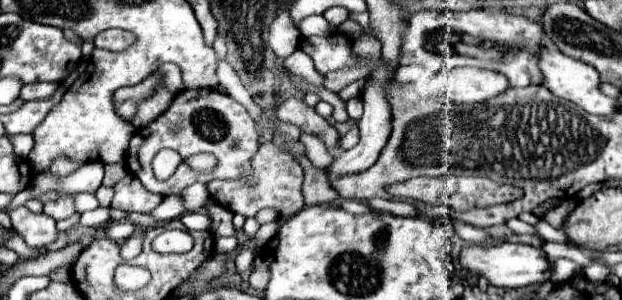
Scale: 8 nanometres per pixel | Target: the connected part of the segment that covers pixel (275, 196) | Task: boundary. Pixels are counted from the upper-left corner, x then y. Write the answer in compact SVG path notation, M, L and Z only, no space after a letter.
M273 142L259 146L257 154L251 160L249 178L257 178L253 186L247 186L243 180L213 180L207 184L207 188L211 192L211 198L215 198L221 206L243 216L255 216L261 208L271 206L279 210L281 218L289 218L305 206L301 194L303 168L297 164L297 160L291 154L285 154L279 148L275 148Z

